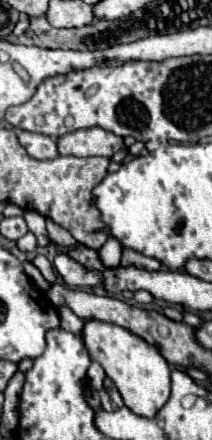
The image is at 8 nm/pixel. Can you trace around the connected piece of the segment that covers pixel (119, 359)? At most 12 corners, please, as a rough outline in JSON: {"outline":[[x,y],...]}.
{"outline":[[85,321],[91,359],[135,415],[155,417],[171,393],[159,349],[131,331]]}

